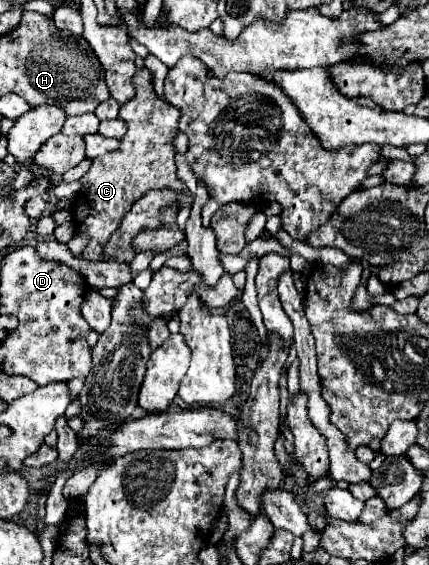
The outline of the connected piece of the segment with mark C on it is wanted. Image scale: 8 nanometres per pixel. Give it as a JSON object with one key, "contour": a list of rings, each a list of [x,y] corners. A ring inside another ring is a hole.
{"contour":[[[146,67],[138,71],[132,81],[136,95],[132,101],[120,107],[120,119],[126,121],[128,133],[120,139],[120,147],[116,151],[92,159],[88,173],[80,179],[82,189],[72,203],[72,215],[74,215],[72,221],[76,225],[76,235],[90,237],[86,249],[82,251],[82,257],[88,261],[108,261],[108,257],[104,255],[104,245],[108,243],[112,231],[118,229],[122,217],[130,211],[134,201],[144,197],[150,189],[172,189],[180,193],[188,191],[188,187],[176,177],[176,165],[174,165],[176,149],[172,147],[172,139],[178,133],[178,119],[180,119],[178,109],[156,97],[152,89],[152,75]],[[144,129],[146,129],[146,137],[144,137]]]}

